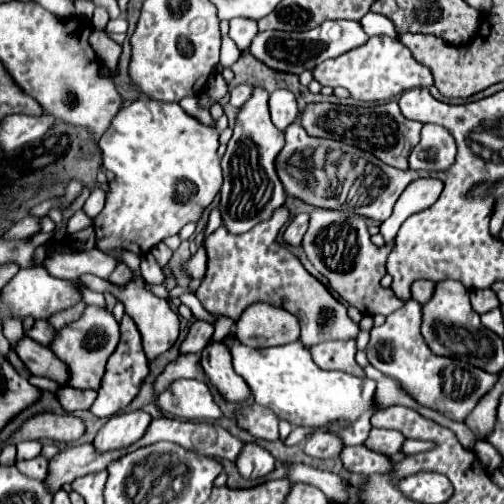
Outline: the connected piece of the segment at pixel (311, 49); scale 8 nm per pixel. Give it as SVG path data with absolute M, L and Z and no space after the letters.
M325 21L315 29L309 31L263 31L259 33L253 43L251 43L251 55L265 63L267 67L281 71L281 73L291 73L291 75L301 75L305 69L313 69L325 59L339 57L359 45L363 45L369 37L363 35L361 27L357 21Z

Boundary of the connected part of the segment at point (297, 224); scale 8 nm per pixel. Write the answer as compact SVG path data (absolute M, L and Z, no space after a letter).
M299 213L293 217L293 221L287 225L287 229L283 231L283 241L287 245L299 245L305 231L307 231L307 219L309 215L307 213Z

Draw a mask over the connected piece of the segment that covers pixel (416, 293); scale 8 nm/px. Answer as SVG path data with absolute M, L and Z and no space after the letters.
M423 279L415 281L411 285L411 299L419 301L419 303L427 303L427 299L431 299L431 295L433 295L433 287L435 287L433 281L423 281Z

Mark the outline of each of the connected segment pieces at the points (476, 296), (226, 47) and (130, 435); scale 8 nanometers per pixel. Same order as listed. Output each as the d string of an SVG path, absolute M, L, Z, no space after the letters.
M477 289L477 291L471 291L471 305L473 305L473 311L481 315L489 309L499 307L499 299L491 289Z
M229 35L223 37L223 43L221 43L221 67L231 67L235 63L235 59L239 59L239 49L235 47L235 43L231 43Z
M131 411L131 413L119 413L109 417L109 421L99 429L95 437L95 447L99 451L115 449L115 447L127 447L141 439L143 431L147 431L147 423L151 423L151 415L145 411Z

